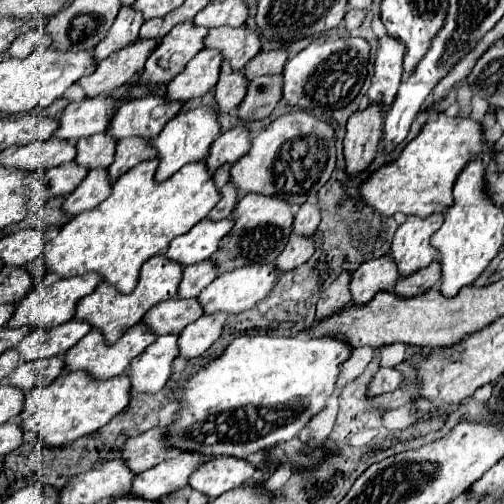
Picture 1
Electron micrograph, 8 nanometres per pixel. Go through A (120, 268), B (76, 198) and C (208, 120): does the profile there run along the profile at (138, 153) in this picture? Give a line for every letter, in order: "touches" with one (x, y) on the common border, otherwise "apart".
A: touches (132, 168)
B: touches (107, 176)
C: touches (153, 147)

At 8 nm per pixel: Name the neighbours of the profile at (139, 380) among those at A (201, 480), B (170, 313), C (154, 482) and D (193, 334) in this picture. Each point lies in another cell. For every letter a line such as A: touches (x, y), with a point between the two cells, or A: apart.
A: apart
B: touches (167, 334)
C: apart
D: touches (177, 345)

